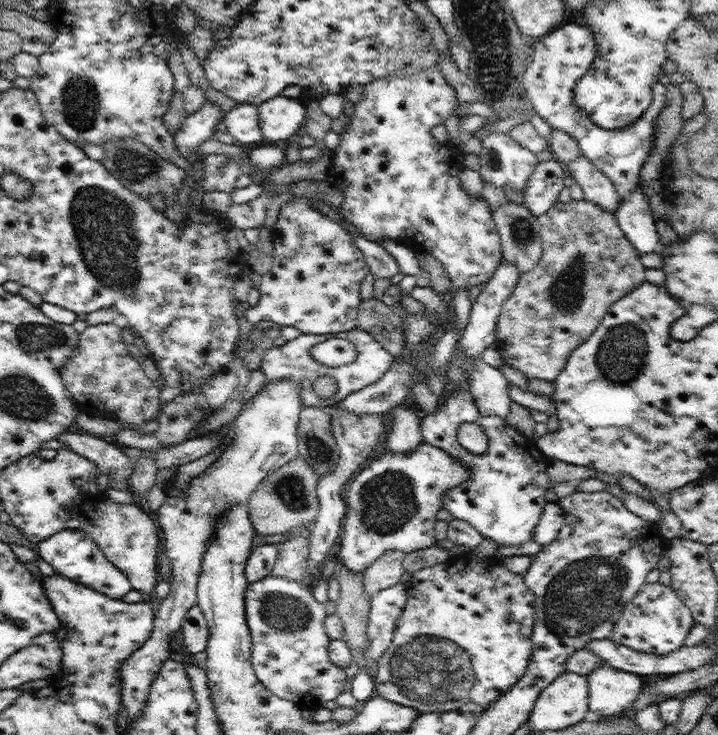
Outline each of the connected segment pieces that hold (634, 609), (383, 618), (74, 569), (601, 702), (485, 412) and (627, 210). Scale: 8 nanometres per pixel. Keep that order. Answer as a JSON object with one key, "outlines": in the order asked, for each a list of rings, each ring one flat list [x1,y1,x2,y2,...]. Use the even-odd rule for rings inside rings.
{"outlines":[[[659,581,646,582,638,590,638,594,626,604,622,616,618,618,610,634,610,639,632,650,653,655,666,655,685,644,694,621,690,609,676,596,676,592,670,585]],[[401,581,390,588,380,590,371,598,367,626,370,646,366,650,366,666,362,666,362,671,374,673,377,662,392,642,396,621,403,613,407,598,408,583]],[[64,529,36,544,41,558,51,564,56,574,68,577,75,583,83,584,93,591,101,592,113,599,122,599,133,590,128,577,116,568,92,539,90,533,82,529]],[[606,663,594,668,587,676,587,681,589,682,589,715,597,719,618,717,632,709,644,688,644,678,641,675,614,668]],[[467,362,465,374,470,380,469,391,476,401,480,416,498,415,506,418,512,399,509,381,499,368,486,362]],[[636,185,615,210,615,220,622,233,639,253,657,253,660,249,659,235,655,228,654,215,649,205,649,195]]]}

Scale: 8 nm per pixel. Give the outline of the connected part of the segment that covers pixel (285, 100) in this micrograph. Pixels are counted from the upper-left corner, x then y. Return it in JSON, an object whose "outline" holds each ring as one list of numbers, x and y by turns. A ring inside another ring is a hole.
{"outline":[[281,94,257,107,265,144,280,145,292,139,306,118,306,107,297,98]]}

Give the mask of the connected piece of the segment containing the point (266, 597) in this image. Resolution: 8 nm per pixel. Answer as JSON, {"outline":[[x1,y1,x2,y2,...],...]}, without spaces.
{"outline":[[270,574,262,580,248,583,245,590,245,610,250,636,252,636,252,664,258,680,272,694,283,700,290,700,302,709,319,710,324,703,335,700,342,694,346,684,346,673,329,657,331,638,325,629,326,611,324,605,313,595,307,582,275,577]]}

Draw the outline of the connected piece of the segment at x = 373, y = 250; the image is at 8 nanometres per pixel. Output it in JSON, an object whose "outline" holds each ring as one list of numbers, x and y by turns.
{"outline":[[352,235,355,246,361,249,365,262,369,267,369,273,380,278,392,278,401,273,399,265,387,248,383,248,379,243,367,240,364,237]]}

